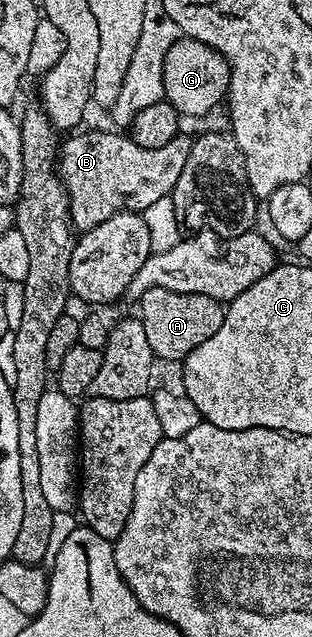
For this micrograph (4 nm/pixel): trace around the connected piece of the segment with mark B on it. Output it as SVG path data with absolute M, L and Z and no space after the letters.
M83 130L70 134L70 139L66 143L64 140L59 147L59 174L69 194L69 217L74 228L81 233L95 229L95 225L107 221L107 217L116 211L144 213L159 198L172 196L175 181L179 181L179 173L183 173L183 165L187 165L187 153L193 144L190 136L178 133L159 149L143 149L128 134Z

